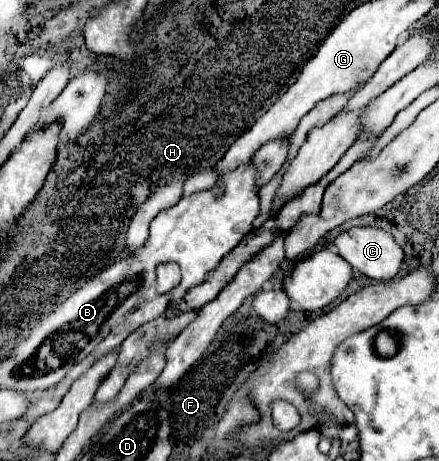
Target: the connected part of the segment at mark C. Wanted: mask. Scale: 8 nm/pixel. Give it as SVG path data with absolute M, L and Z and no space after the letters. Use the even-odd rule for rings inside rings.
M351 227L349 231L339 233L333 239L333 245L337 249L337 253L361 275L375 279L375 281L383 281L383 279L393 279L403 263L403 249L395 243L393 235L379 229L379 227Z

